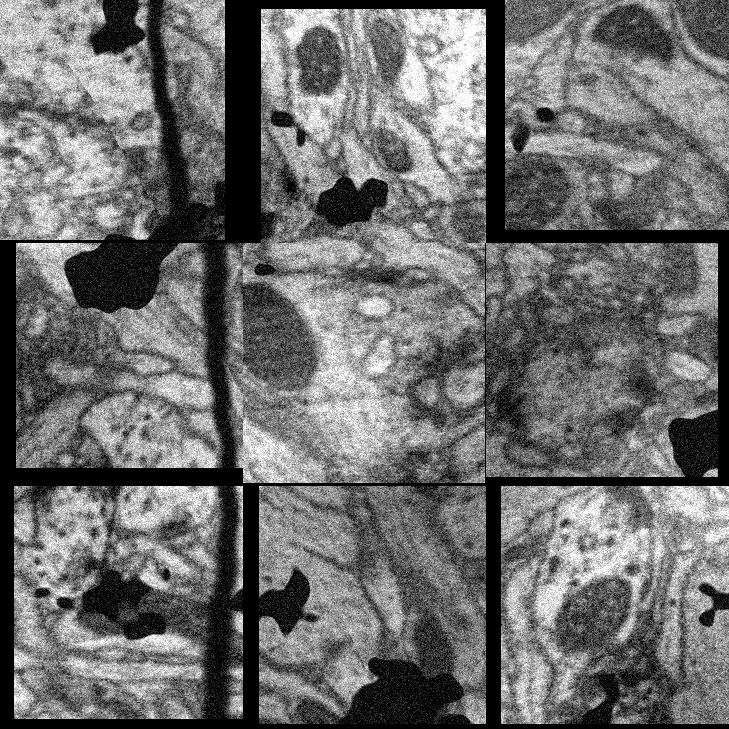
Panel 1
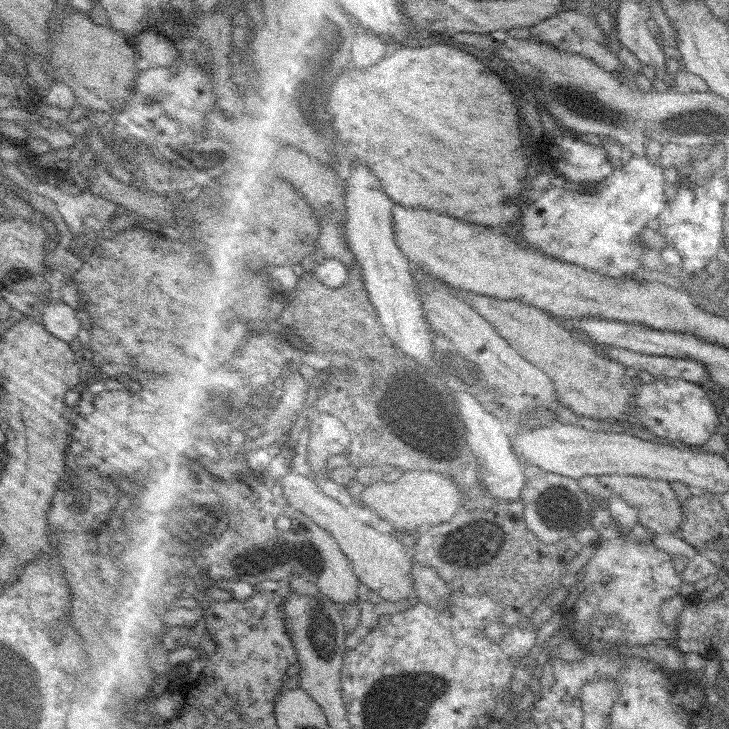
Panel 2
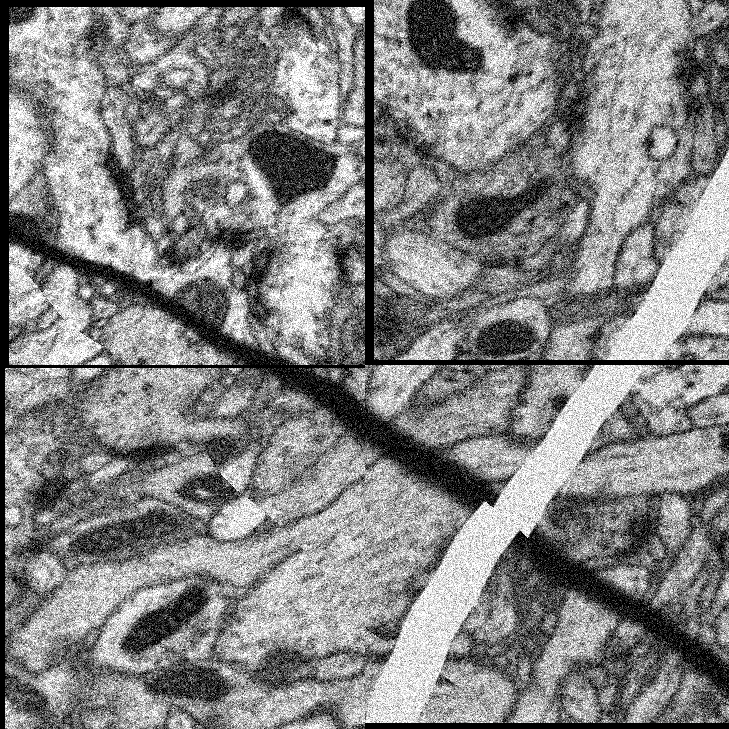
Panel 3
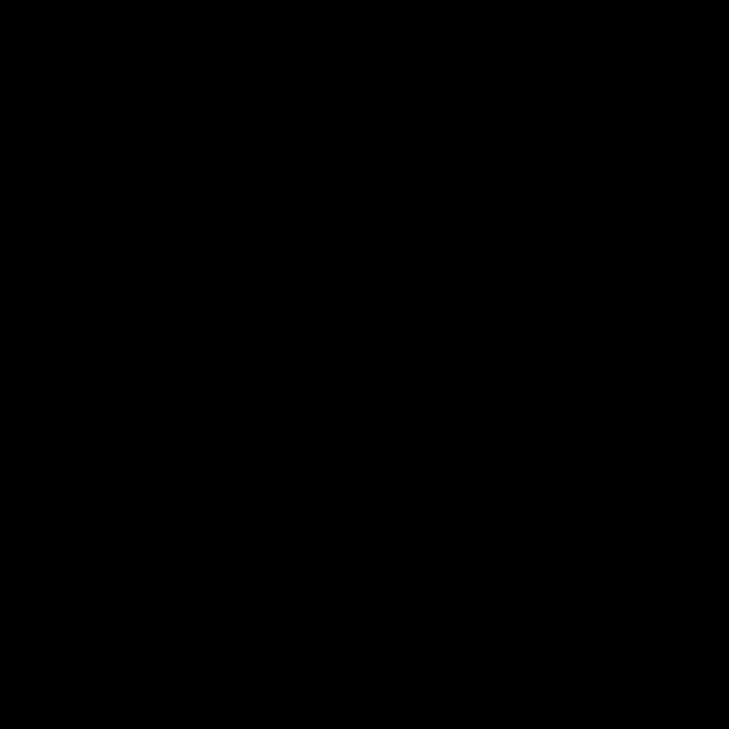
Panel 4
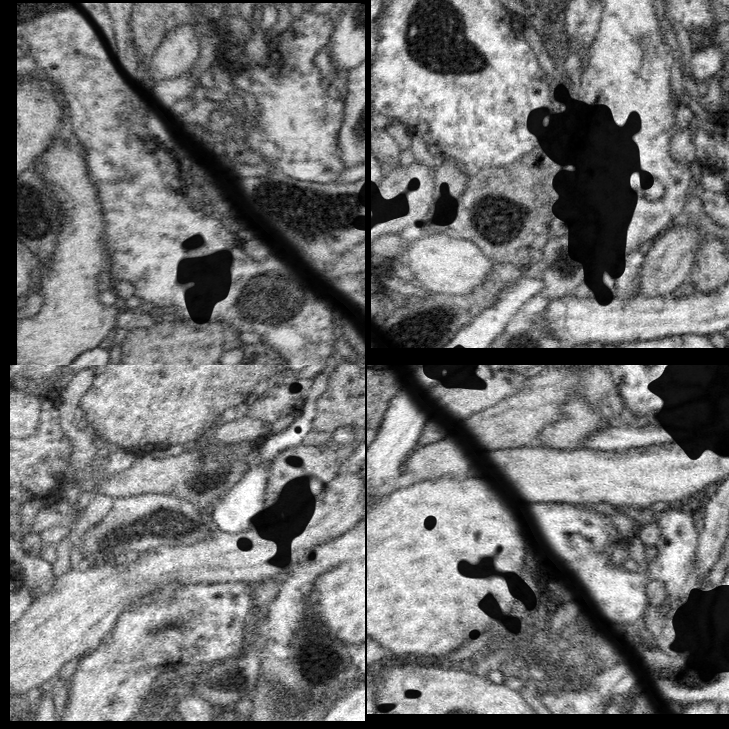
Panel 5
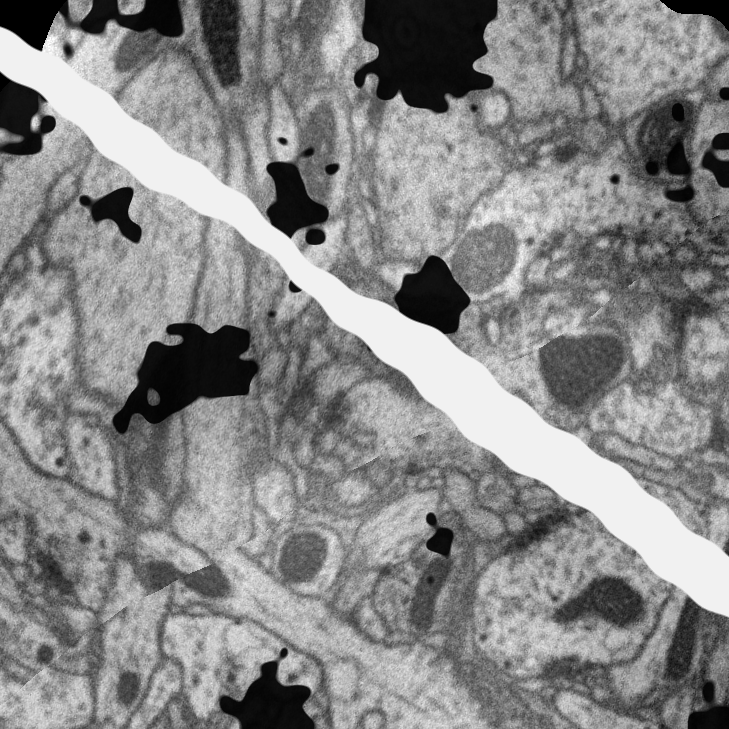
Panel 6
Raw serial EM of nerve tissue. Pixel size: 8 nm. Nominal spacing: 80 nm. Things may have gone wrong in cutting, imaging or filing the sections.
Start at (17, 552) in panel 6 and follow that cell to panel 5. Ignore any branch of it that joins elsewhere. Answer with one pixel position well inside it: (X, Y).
(562, 538)

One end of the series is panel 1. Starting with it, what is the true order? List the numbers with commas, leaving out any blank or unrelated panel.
1, 2, 5, 3, 6

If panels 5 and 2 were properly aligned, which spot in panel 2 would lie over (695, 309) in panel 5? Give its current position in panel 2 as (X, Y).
(692, 470)

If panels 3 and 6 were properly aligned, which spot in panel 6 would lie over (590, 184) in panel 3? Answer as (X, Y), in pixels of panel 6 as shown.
(390, 651)

